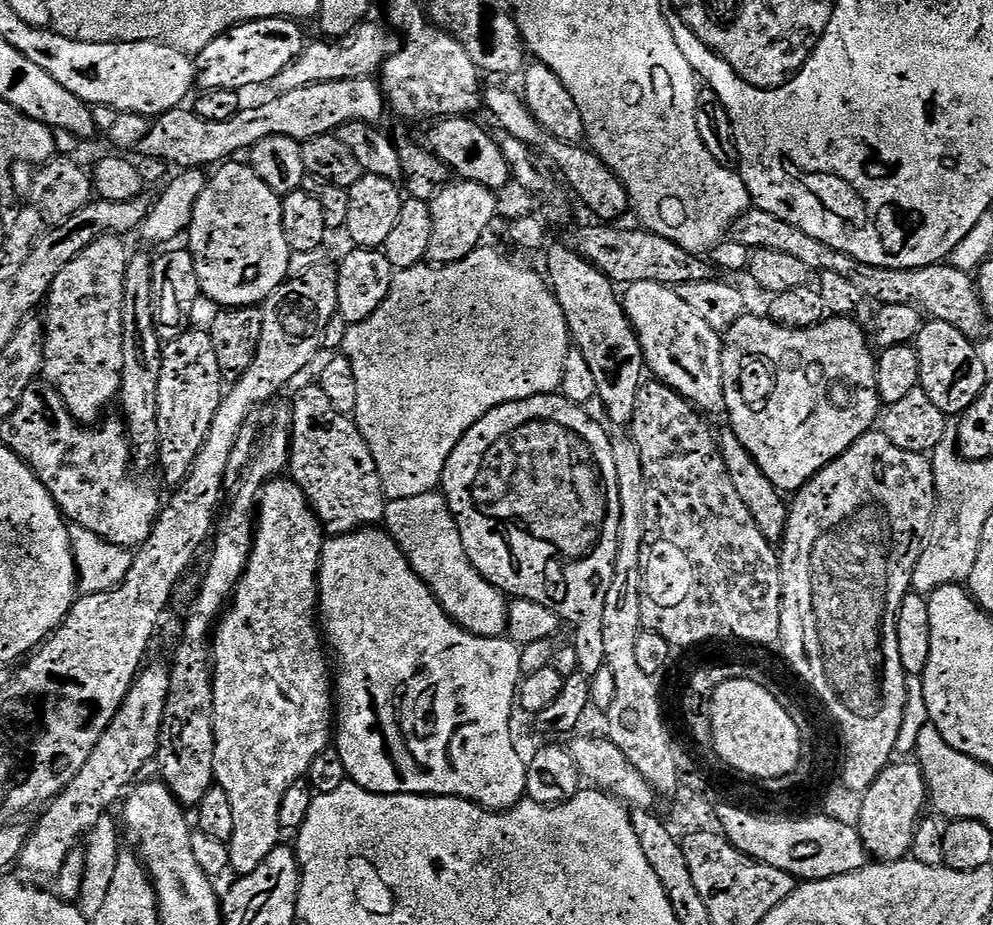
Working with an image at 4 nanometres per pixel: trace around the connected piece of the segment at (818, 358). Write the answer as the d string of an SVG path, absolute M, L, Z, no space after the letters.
M746 314L734 326L730 326L727 332L723 333L722 378L724 379L726 417L728 416L729 422L732 423L729 424L730 431L742 442L742 446L746 446L746 450L754 458L754 462L758 462L758 466L764 471L766 478L770 478L770 482L775 488L779 488L781 493L798 493L809 480L814 479L832 460L836 460L843 455L860 436L873 431L875 424L872 423L875 420L877 423L878 417L881 415L882 401L880 391L876 388L878 356L875 351L872 353L872 348L868 345L863 330L854 321L855 319L852 318L824 320L812 327L815 332L824 332L824 336L820 336L820 340L824 340L824 344L800 344L800 348L792 348L792 336L796 336L796 328L778 324L764 314L762 316Z

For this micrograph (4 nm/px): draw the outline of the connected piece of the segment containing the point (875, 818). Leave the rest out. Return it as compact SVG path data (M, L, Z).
M893 762L884 769L884 773L863 793L864 805L860 808L858 831L864 851L873 861L893 862L905 859L916 840L916 827L920 824L920 815L924 812L924 803L930 800L928 781L919 763L899 764Z

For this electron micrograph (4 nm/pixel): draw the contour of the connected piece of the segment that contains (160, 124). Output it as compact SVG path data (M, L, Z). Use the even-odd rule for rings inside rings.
M372 78L358 80L331 80L304 82L301 88L292 88L277 100L268 100L261 108L248 108L229 120L203 120L188 106L170 110L149 127L146 138L139 146L152 160L177 164L180 170L204 170L207 164L223 165L231 161L235 152L251 150L256 144L272 136L289 136L299 142L316 136L335 133L345 124L361 120L379 125L386 113L384 89Z

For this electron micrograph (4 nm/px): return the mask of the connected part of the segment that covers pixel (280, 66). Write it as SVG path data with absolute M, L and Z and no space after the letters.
M286 16L247 20L224 32L206 50L195 57L198 84L212 92L236 92L239 88L256 88L276 80L292 63L303 57L304 32L297 21Z

